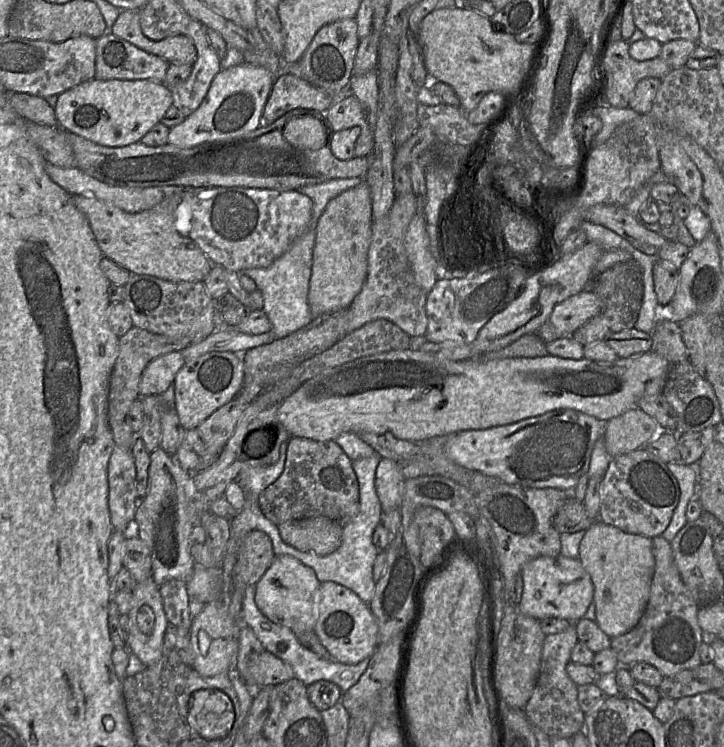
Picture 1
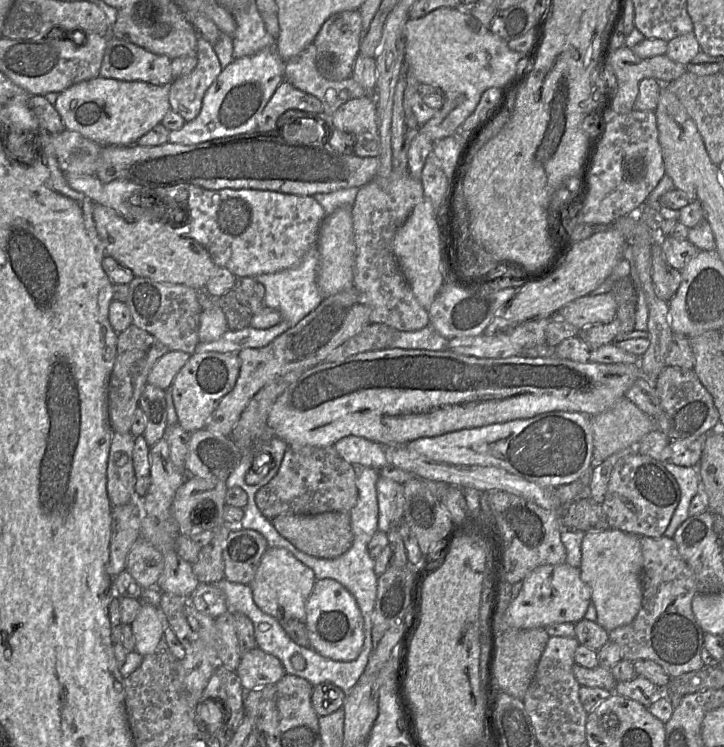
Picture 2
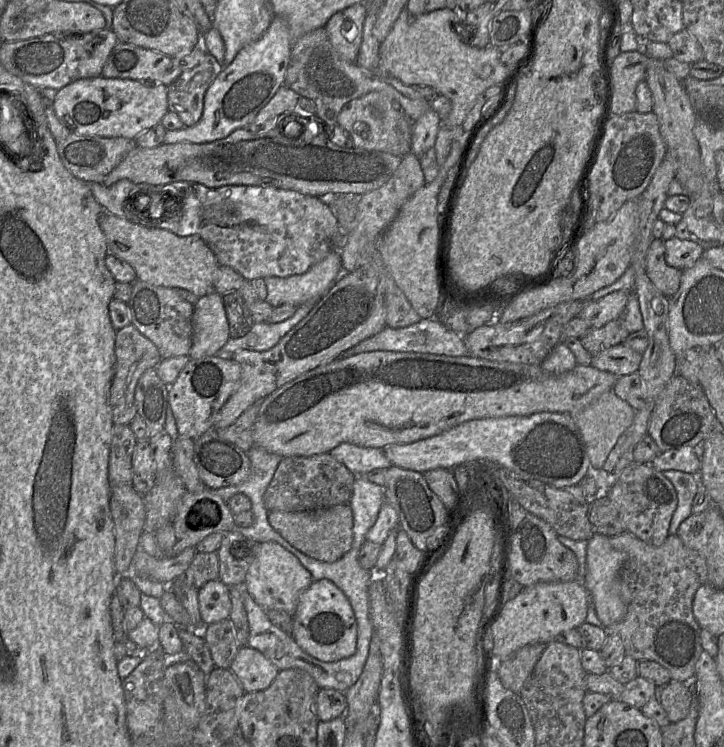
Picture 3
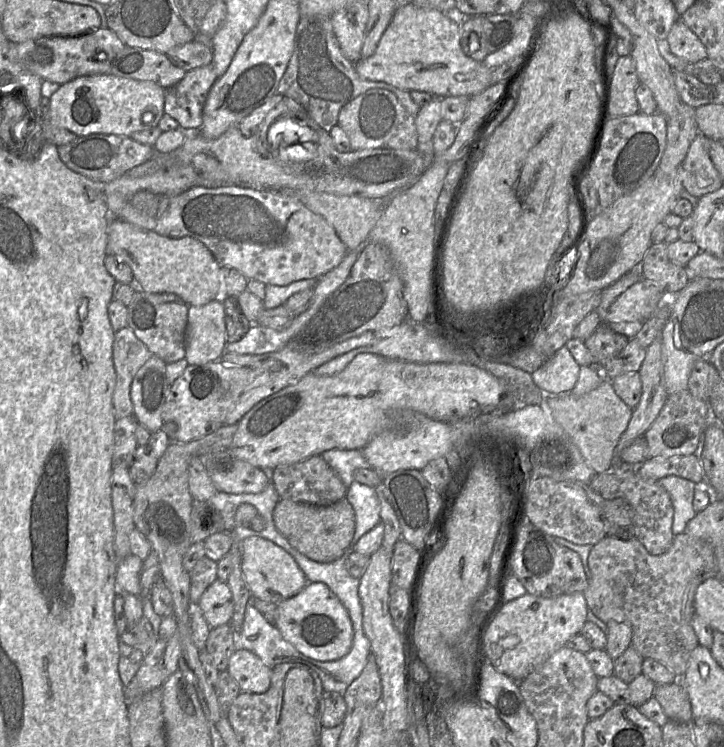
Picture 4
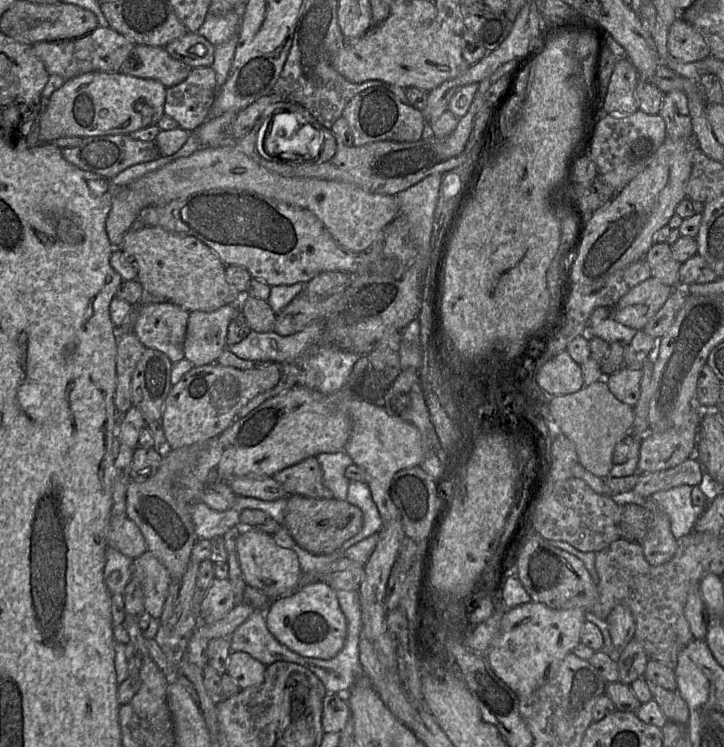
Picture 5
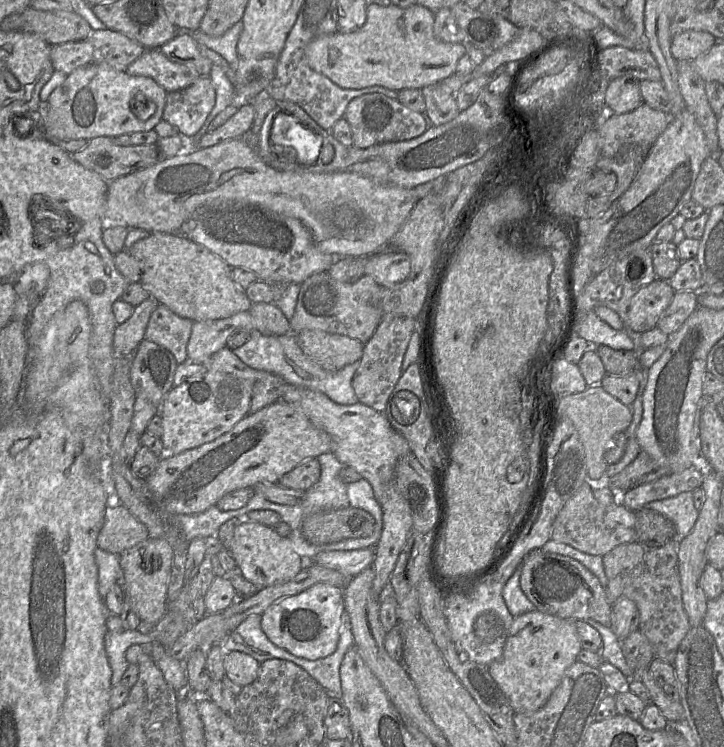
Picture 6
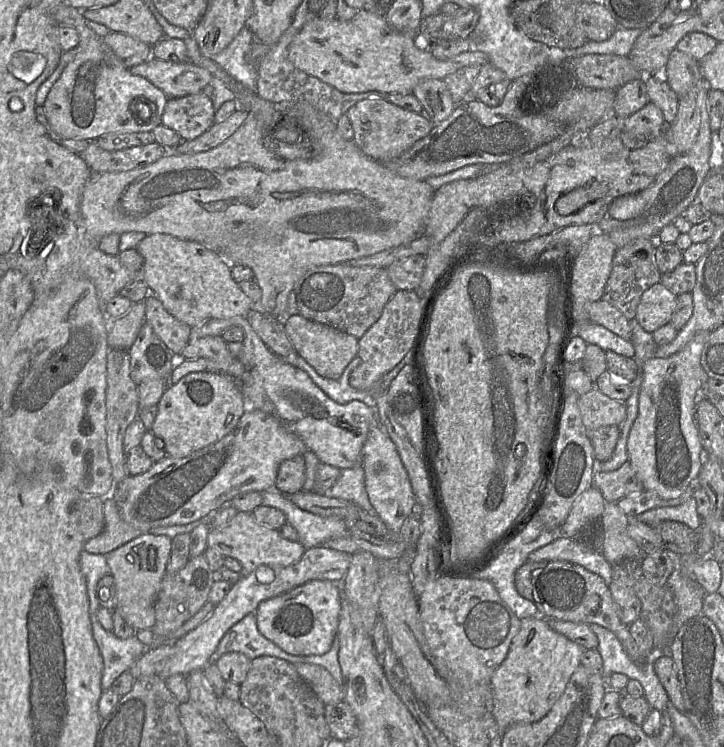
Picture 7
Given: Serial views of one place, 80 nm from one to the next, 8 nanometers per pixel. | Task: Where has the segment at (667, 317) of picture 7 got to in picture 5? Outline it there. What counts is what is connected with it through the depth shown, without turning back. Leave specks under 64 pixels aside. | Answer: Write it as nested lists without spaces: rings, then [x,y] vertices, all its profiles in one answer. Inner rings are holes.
[[[650,277],[621,297],[612,308],[612,318],[625,326],[642,330],[664,305],[673,289]]]

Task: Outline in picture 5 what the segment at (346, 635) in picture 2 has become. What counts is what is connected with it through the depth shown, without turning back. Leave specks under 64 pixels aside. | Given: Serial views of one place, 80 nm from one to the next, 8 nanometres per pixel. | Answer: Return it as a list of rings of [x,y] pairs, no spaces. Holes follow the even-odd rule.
[[[325,582],[310,583],[294,594],[272,601],[264,614],[273,636],[290,650],[304,657],[328,660],[343,648],[347,623],[336,590]]]

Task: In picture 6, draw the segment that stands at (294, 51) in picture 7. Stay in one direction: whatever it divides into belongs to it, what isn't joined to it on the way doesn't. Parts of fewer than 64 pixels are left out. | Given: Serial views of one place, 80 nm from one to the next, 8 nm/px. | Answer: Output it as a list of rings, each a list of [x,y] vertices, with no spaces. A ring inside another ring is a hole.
[[[369,2],[366,22],[361,28],[349,33],[337,31],[315,38],[306,47],[307,61],[314,71],[344,89],[363,89],[376,85],[397,92],[402,89],[422,89],[453,75],[460,58],[466,53],[463,44],[438,40],[433,31],[434,21],[434,13],[417,3],[402,8],[394,4],[380,5]]]

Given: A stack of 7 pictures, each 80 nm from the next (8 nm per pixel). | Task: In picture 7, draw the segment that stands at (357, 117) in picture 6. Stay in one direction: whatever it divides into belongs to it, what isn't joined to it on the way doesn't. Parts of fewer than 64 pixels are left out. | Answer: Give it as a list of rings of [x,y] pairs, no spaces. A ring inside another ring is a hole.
[[[384,98],[358,101],[346,112],[354,130],[354,143],[370,158],[386,162],[400,156],[416,141],[427,136],[434,123],[420,113],[411,112]]]

